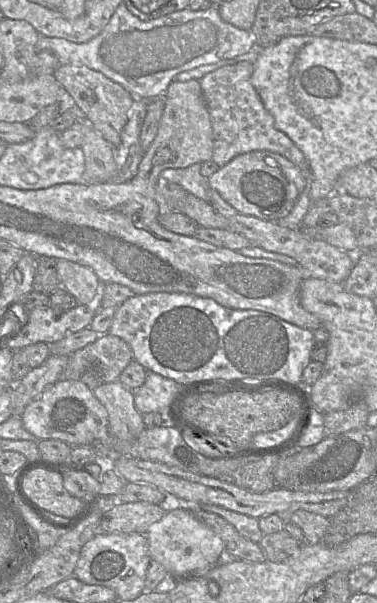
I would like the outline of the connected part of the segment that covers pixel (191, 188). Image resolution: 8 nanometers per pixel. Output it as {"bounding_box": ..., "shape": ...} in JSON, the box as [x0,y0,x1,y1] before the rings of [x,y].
{"bounding_box":[158,164,210,202],"shape":[[[201,164],[192,165],[186,169],[165,170],[158,177],[159,185],[173,184],[193,197],[208,202],[210,191],[206,179],[200,174]]]}

